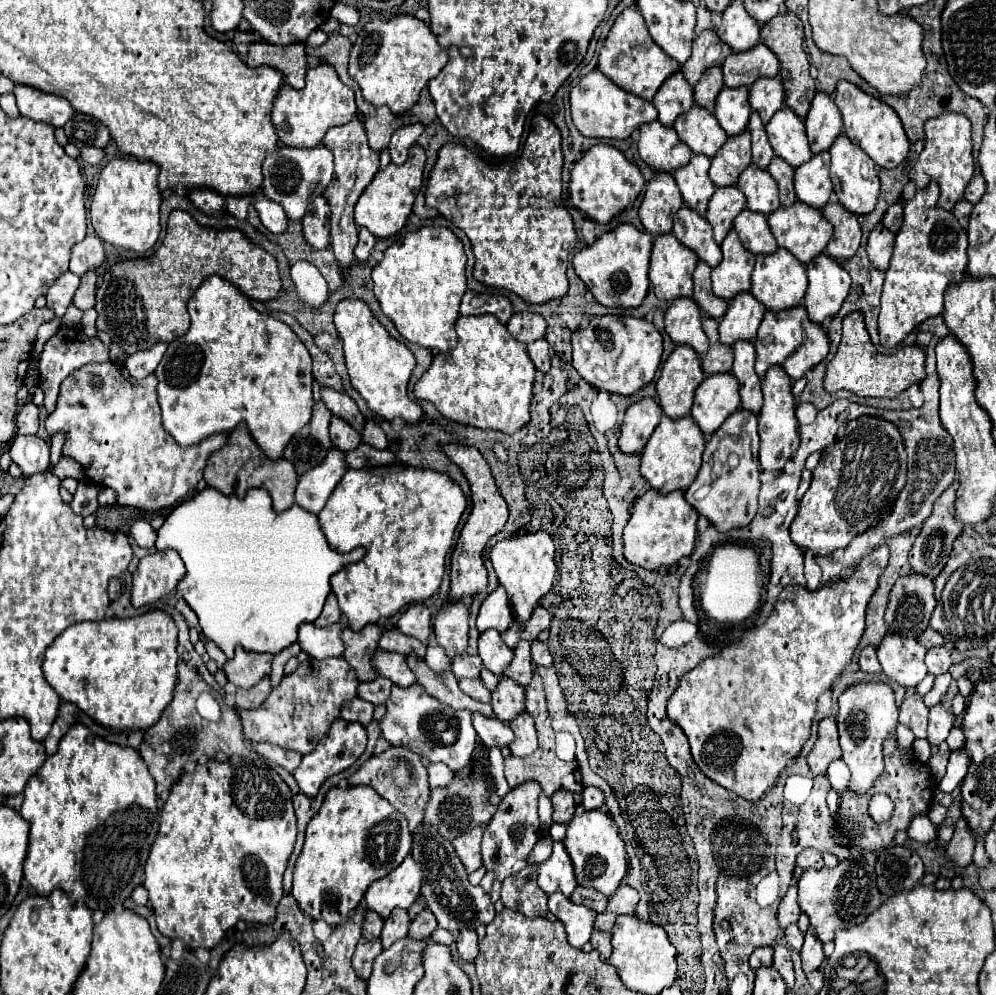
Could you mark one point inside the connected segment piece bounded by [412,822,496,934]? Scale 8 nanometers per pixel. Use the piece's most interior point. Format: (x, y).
(457, 904)

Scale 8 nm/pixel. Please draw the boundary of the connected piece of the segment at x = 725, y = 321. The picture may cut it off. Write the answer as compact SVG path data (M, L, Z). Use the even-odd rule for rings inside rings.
M750 292L738 294L728 304L728 312L720 318L720 342L732 346L738 340L752 342L756 338L756 330L764 316L762 304L754 300Z

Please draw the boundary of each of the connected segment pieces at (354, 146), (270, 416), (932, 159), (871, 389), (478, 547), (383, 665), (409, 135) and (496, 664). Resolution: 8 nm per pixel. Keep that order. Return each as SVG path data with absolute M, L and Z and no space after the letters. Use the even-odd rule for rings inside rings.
M354 118L344 126L334 126L326 132L322 144L334 154L334 178L332 182L326 186L326 192L322 192L322 196L328 200L330 208L332 208L332 218L330 218L330 246L336 254L336 260L340 264L340 268L344 272L348 272L352 260L354 260L354 246L358 240L358 226L354 222L354 206L360 198L360 194L364 192L364 188L372 182L372 178L378 172L378 152L368 148L368 140L366 140L366 132L364 132L364 124Z
M222 276L206 278L190 300L188 310L192 320L188 332L168 344L168 350L156 368L164 430L180 446L190 446L216 432L230 432L244 422L266 456L278 460L290 438L310 422L314 400L312 358L308 350L288 324L254 310L250 300L228 280L222 280Z
M948 112L936 118L930 118L924 124L924 150L918 156L914 168L910 170L910 180L916 188L928 186L930 180L940 184L940 200L938 206L944 210L952 210L958 200L964 196L964 188L974 176L974 158L972 158L972 140L970 140L970 120L962 114Z
M850 312L844 318L842 324L842 340L838 344L838 350L834 354L834 358L830 360L828 368L826 368L826 376L824 376L824 388L828 392L836 392L836 390L850 390L856 396L872 396L872 398L896 398L900 392L904 392L908 386L912 384L920 384L926 378L926 368L924 368L924 350L920 350L918 346L904 346L902 350L894 352L892 356L888 354L878 354L874 344L870 342L870 336L866 332L864 326L864 314L862 312Z
M444 444L442 452L464 472L464 476L470 482L472 512L470 512L466 524L462 526L460 536L454 546L454 552L452 552L452 560L450 560L452 584L450 584L450 594L448 594L452 600L464 600L466 604L470 604L472 596L482 592L488 584L486 568L484 568L484 560L482 560L482 550L486 548L486 542L504 528L504 524L508 520L508 508L506 508L506 502L502 500L502 496L494 484L494 478L492 478L492 472L490 472L486 460L482 458L482 454L476 448L462 446L462 444Z
M376 650L372 664L374 664L374 668L378 668L380 676L392 680L392 684L396 684L396 686L410 686L416 682L414 672L406 664L406 656L398 654L398 652Z
M410 124L410 126L402 126L402 128L398 128L398 132L394 132L394 136L390 138L390 144L388 144L390 158L392 158L394 164L406 162L408 150L418 140L422 130L424 130L422 124Z
M490 628L486 632L480 634L478 638L478 656L482 658L482 664L494 672L498 678L504 676L504 668L510 664L514 652L512 648L508 648L502 638L500 638L500 632Z

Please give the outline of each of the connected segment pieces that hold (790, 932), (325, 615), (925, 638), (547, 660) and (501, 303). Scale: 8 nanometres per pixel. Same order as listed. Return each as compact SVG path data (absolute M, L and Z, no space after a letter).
M790 924L790 928L784 930L786 932L786 940L792 948L800 950L802 948L802 942L804 942L804 934L798 930L798 924Z
M330 594L330 596L326 598L326 604L324 604L322 614L314 620L314 624L318 624L318 626L330 626L330 624L340 622L340 618L342 618L342 612L340 612L338 600L336 600L334 594Z
M930 626L926 628L926 632L922 632L922 636L918 638L926 648L934 648L934 646L942 646L944 644L944 638L940 632L934 632Z
M540 640L532 642L532 660L538 666L552 666L552 656L550 656L548 646L544 642L540 642Z
M466 290L460 304L460 314L494 314L502 324L506 324L512 316L512 304L500 294L474 294L472 290Z

